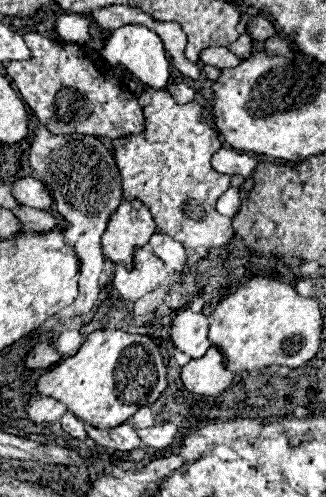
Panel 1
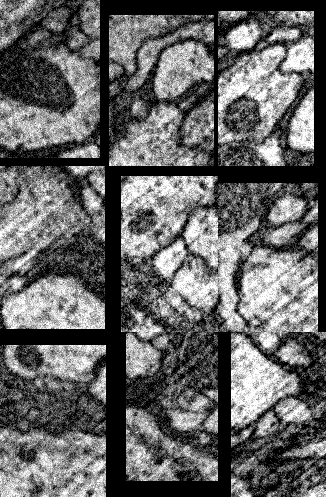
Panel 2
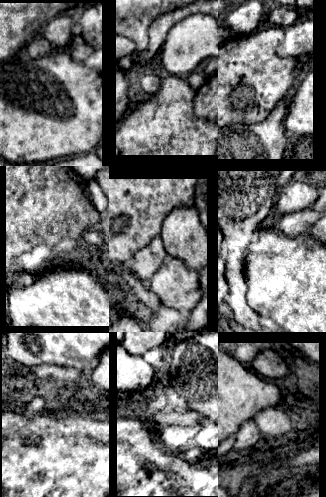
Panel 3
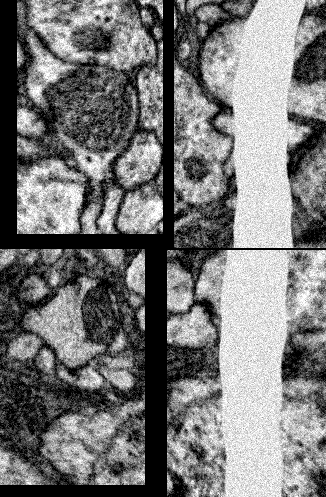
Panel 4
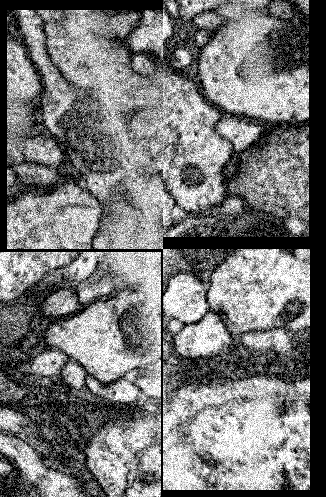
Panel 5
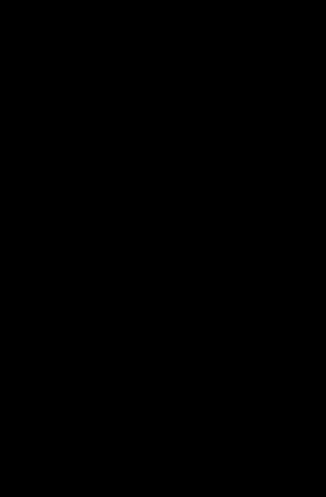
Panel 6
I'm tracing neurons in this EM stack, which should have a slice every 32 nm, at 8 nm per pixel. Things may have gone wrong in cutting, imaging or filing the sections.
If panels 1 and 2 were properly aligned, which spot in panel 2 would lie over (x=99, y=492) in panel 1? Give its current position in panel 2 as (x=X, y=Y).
(x=239, y=492)

